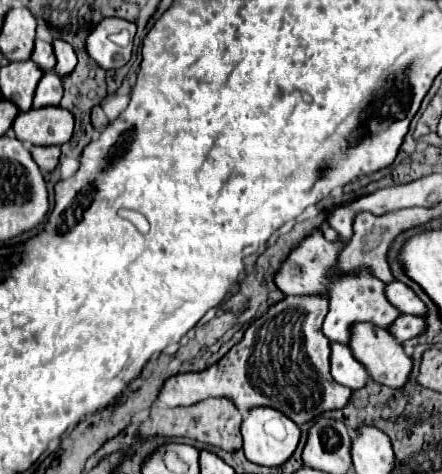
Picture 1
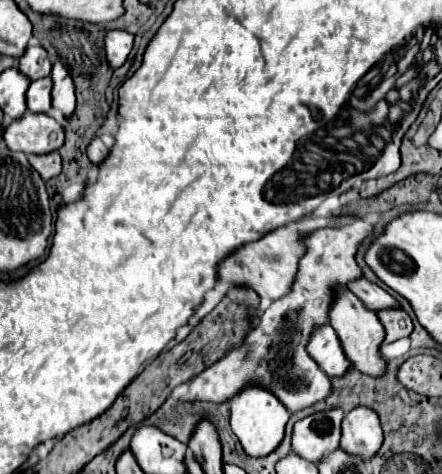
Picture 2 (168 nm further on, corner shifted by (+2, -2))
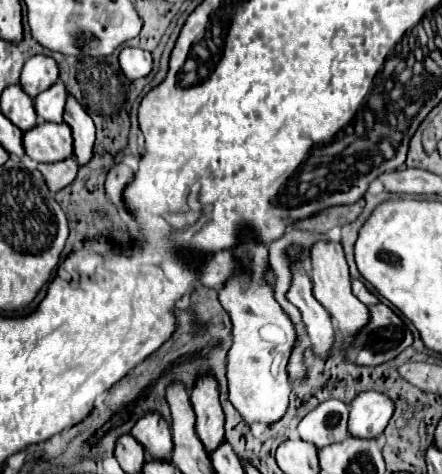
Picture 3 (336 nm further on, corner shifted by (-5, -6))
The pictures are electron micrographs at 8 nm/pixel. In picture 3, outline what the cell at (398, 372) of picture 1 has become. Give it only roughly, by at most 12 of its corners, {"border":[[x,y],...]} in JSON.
{"border":[[340,242],[310,250],[314,298],[352,340],[370,322]]}

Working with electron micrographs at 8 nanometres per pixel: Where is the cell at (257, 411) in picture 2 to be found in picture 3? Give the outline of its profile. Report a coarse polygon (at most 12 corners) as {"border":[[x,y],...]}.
{"border":[[244,238],[256,276],[220,302],[234,324],[228,390],[246,426],[288,410],[294,326],[260,282],[264,244]]}

